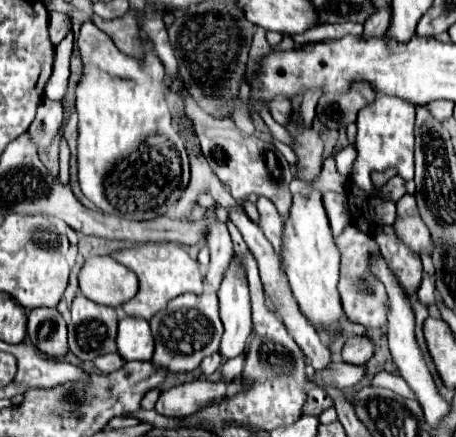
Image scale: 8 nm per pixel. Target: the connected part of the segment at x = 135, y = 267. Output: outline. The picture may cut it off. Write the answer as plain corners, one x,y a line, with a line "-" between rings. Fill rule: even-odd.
149,243
149,245
137,245
131,249
123,249
113,253
113,259
117,259
121,265
129,267
139,277
139,293
121,305
121,309
127,315
133,317
145,317
147,321
167,307
167,303
183,293
203,293
203,275
199,269
199,263
189,257
189,253
177,245
177,243

